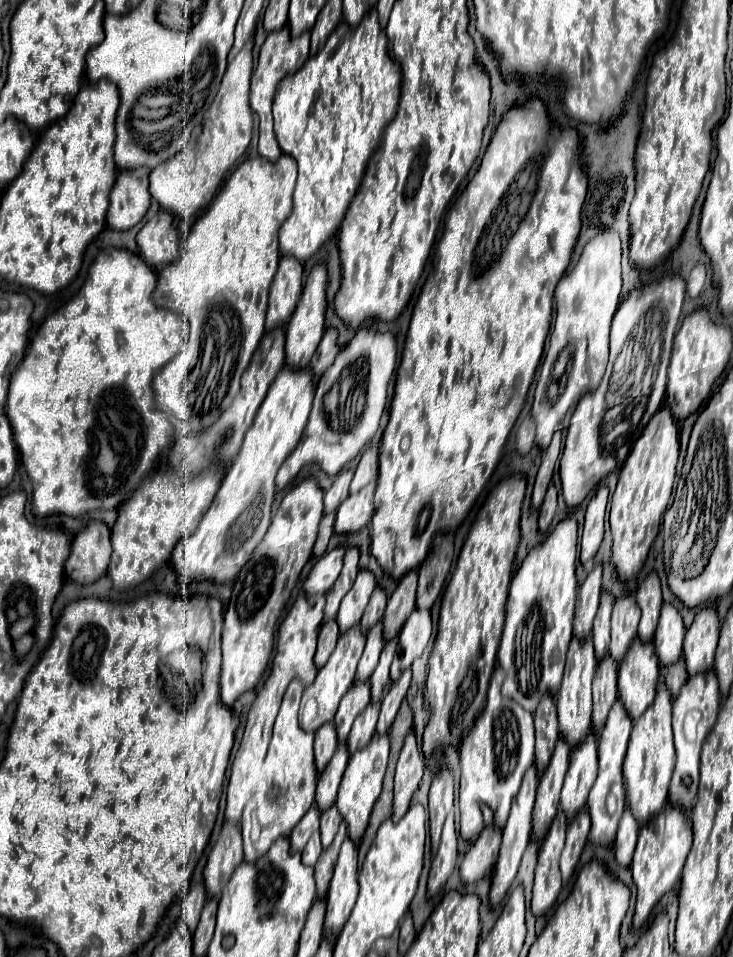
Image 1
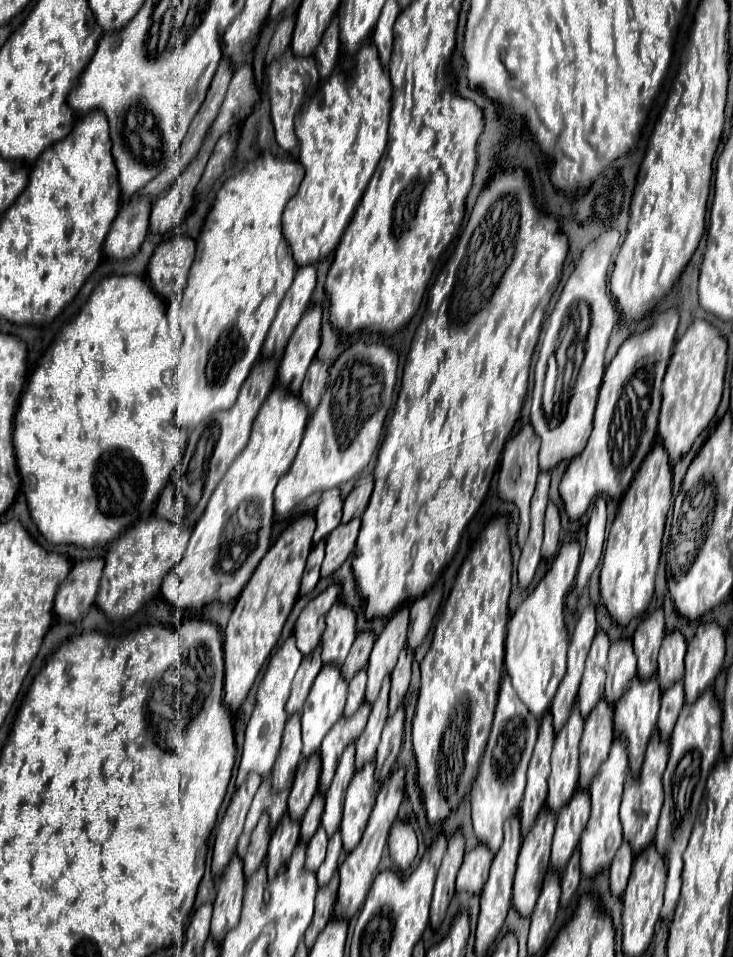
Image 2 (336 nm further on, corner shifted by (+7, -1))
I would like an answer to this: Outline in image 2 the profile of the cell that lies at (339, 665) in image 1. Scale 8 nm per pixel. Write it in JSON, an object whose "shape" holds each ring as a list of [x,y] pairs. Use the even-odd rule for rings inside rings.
{"shape":[[[323,665],[321,673],[317,675],[313,689],[305,701],[303,713],[301,713],[301,725],[303,725],[303,757],[311,757],[313,753],[319,751],[323,737],[327,731],[343,717],[343,707],[345,707],[345,697],[347,697],[347,681],[341,677],[339,667],[335,665]]]}

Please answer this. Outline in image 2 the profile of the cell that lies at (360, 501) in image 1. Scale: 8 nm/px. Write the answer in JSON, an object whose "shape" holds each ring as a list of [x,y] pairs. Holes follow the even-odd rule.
{"shape":[[[355,519],[355,521],[349,521],[347,525],[339,525],[337,529],[331,531],[331,535],[327,537],[327,553],[325,553],[325,561],[321,567],[321,577],[333,575],[345,563],[345,559],[353,553],[359,525],[361,525],[361,521]]]}

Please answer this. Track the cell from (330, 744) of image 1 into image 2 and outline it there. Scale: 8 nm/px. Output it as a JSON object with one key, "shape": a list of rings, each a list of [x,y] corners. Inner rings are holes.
{"shape":[[[311,755],[309,759],[303,759],[297,767],[295,783],[289,795],[289,815],[295,821],[301,821],[313,795],[319,787],[319,755]]]}

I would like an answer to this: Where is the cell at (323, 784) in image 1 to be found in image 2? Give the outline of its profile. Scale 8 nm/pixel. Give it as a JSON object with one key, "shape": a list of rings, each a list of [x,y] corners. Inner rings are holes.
{"shape":[[[317,793],[301,821],[301,843],[309,843],[309,839],[315,835],[317,827],[321,825],[321,815],[323,815],[323,805],[325,805],[325,795]]]}

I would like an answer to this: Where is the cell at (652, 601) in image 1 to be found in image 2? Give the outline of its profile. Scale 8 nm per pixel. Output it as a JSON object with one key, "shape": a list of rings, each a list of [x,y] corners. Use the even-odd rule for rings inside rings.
{"shape":[[[657,609],[639,623],[639,627],[633,635],[633,649],[635,649],[635,655],[637,655],[639,677],[643,677],[645,681],[655,675],[657,653],[659,653],[663,637],[665,637],[663,611]]]}

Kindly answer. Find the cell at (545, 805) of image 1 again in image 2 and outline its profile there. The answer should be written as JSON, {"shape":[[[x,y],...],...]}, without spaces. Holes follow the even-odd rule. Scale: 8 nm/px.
{"shape":[[[543,809],[543,813],[539,813],[539,821],[535,821],[531,833],[523,839],[523,847],[521,847],[519,861],[517,861],[515,885],[513,885],[513,907],[521,913],[521,917],[529,917],[533,913],[537,897],[541,893],[543,877],[547,873],[547,867],[549,867],[553,831],[555,831],[555,815],[549,809]]]}

